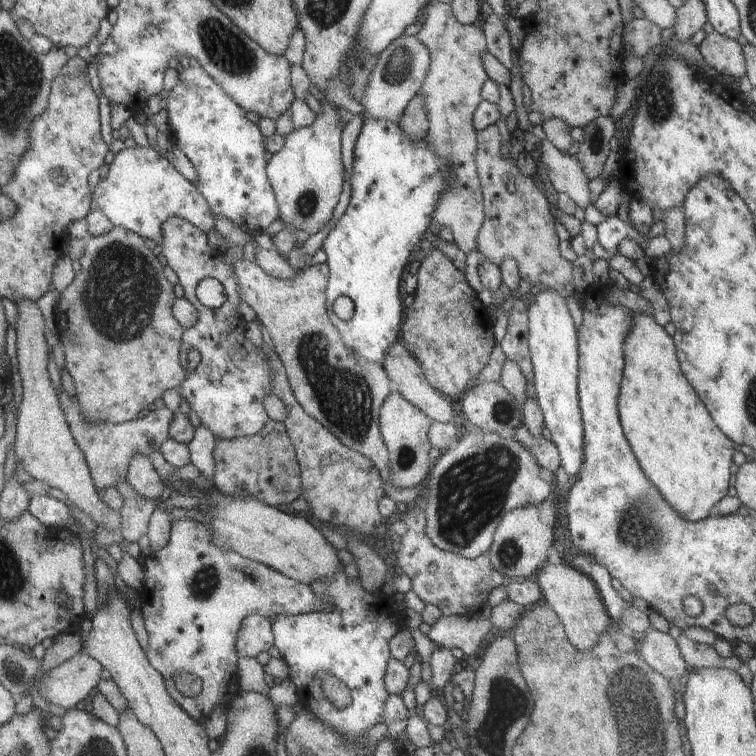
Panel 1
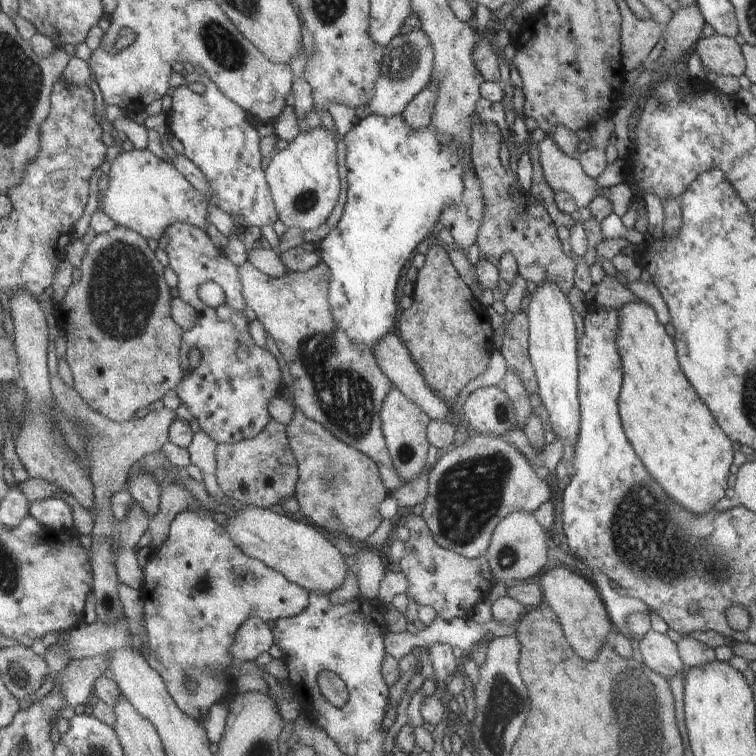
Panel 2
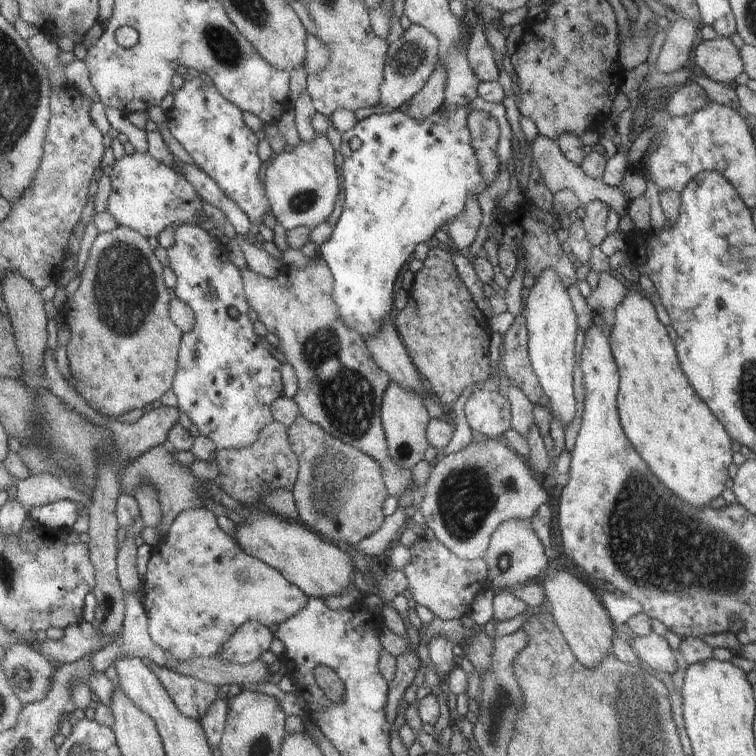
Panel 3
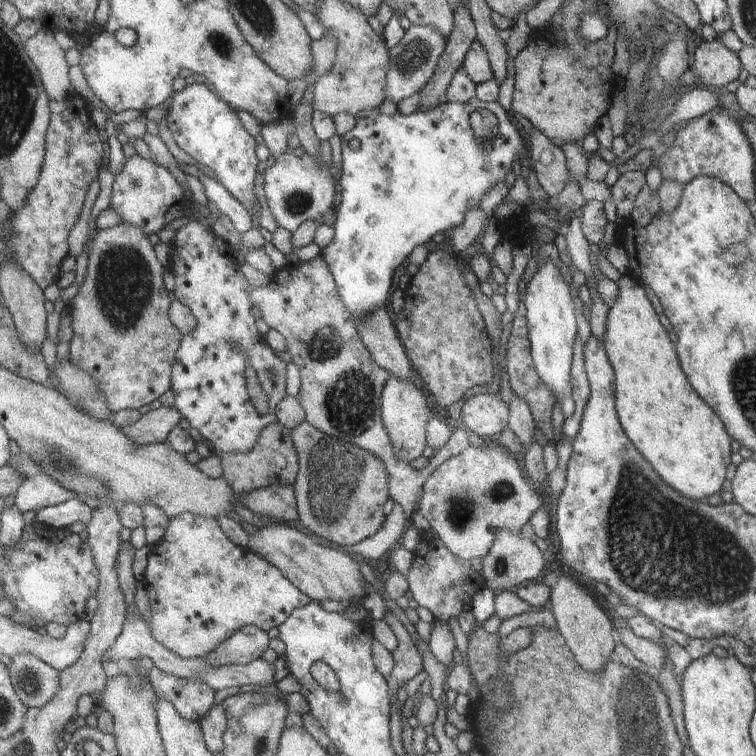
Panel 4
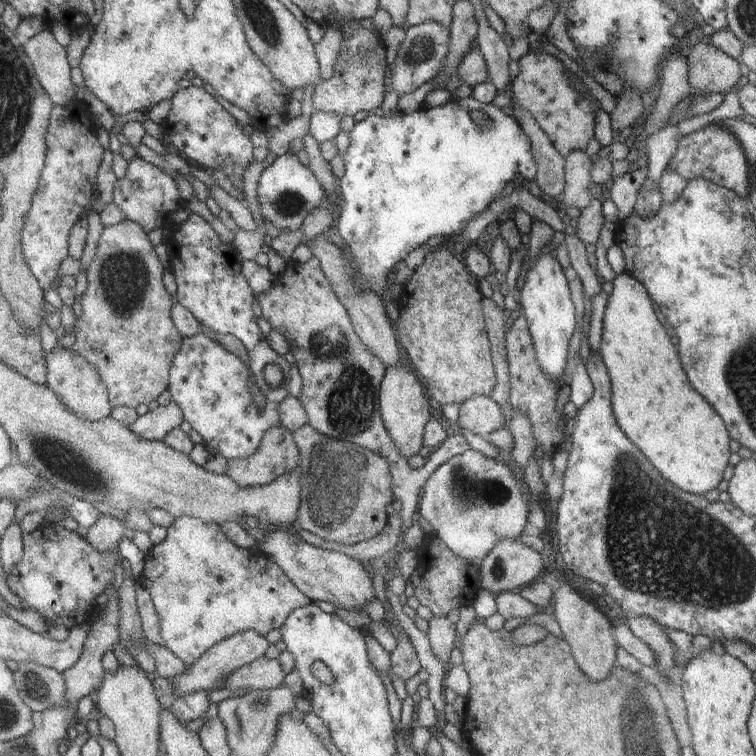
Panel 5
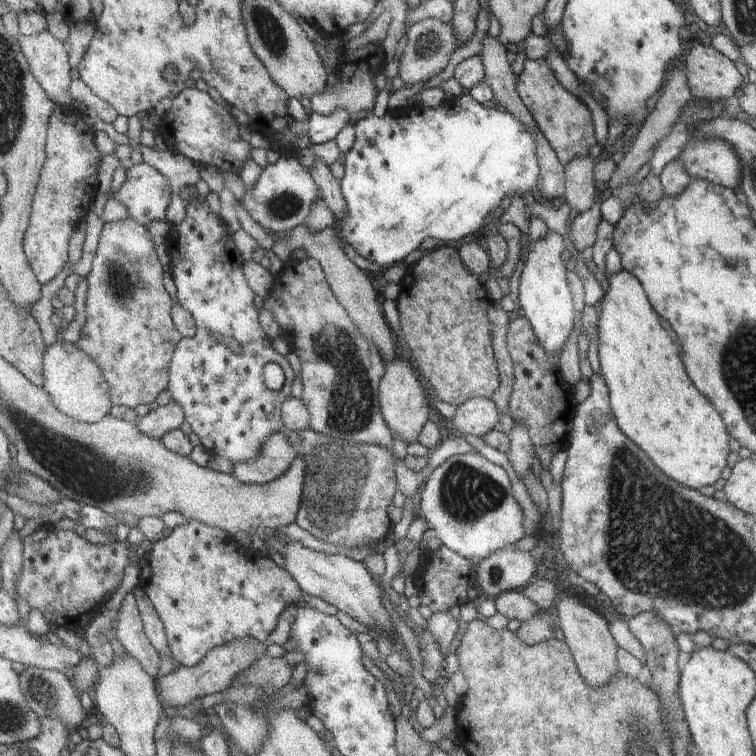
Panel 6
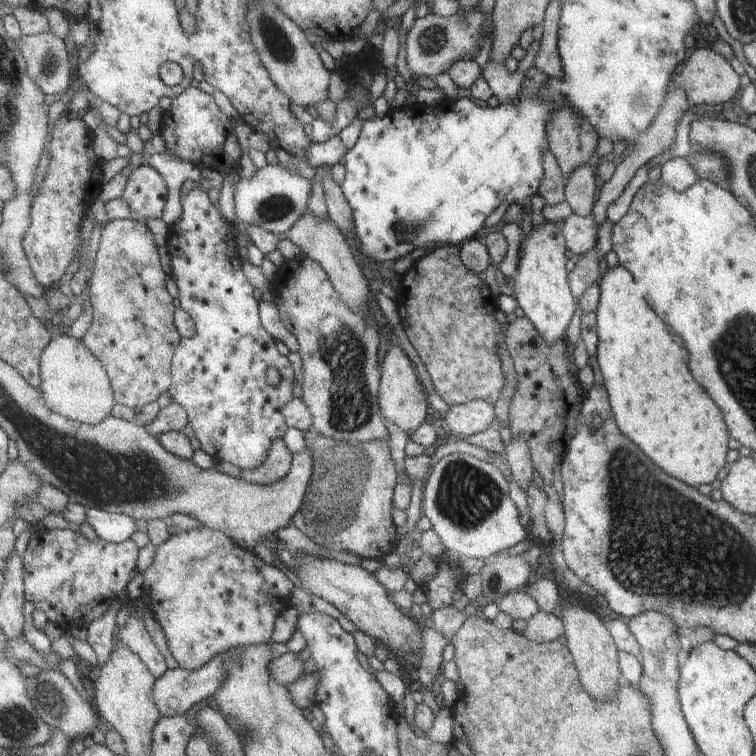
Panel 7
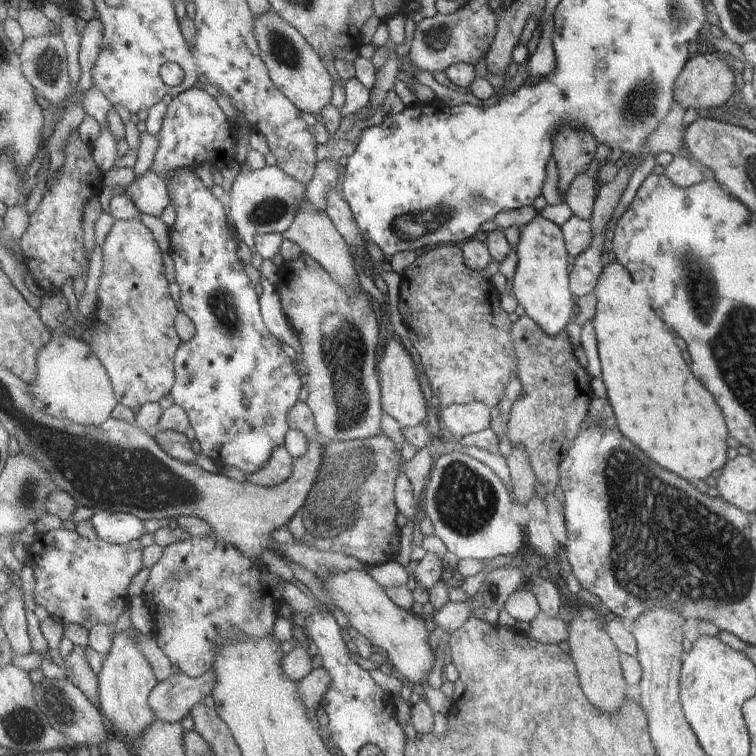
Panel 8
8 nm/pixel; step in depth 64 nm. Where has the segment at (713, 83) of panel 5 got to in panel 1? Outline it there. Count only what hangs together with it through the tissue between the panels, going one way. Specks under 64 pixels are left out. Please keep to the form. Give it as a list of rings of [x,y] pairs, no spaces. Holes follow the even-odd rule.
[[[713,31],[697,46],[706,64],[719,75],[741,78],[745,75],[745,58],[738,41]]]

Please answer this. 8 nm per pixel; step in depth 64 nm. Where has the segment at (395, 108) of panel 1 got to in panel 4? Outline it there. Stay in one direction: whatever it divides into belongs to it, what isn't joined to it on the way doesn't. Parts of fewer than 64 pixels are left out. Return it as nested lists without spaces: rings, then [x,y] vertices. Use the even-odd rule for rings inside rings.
[[[411,25],[405,30],[401,41],[389,50],[390,66],[385,84],[385,96],[394,102],[408,98],[415,92],[420,92],[432,78],[441,54],[445,51],[447,39],[437,28],[430,25]]]

